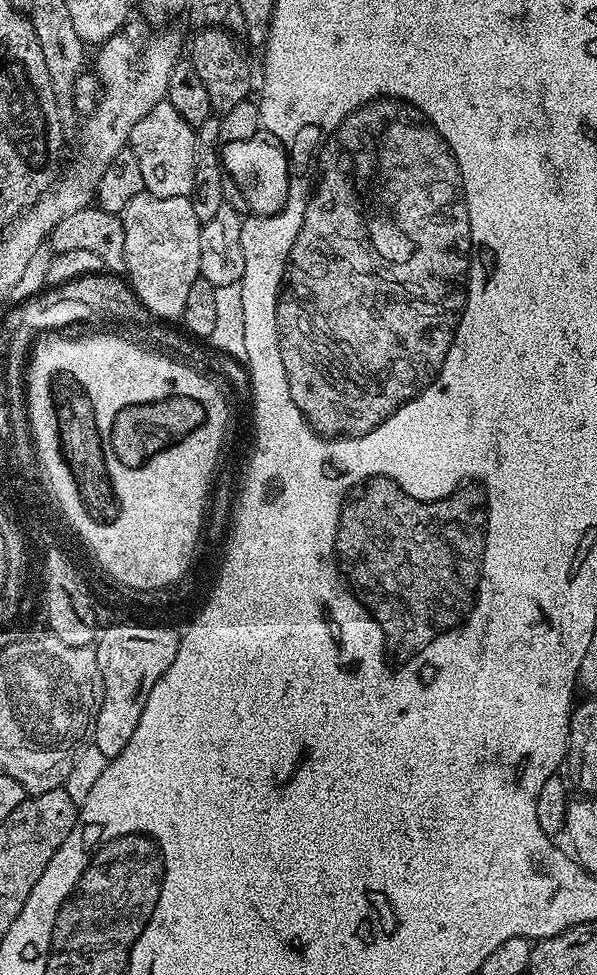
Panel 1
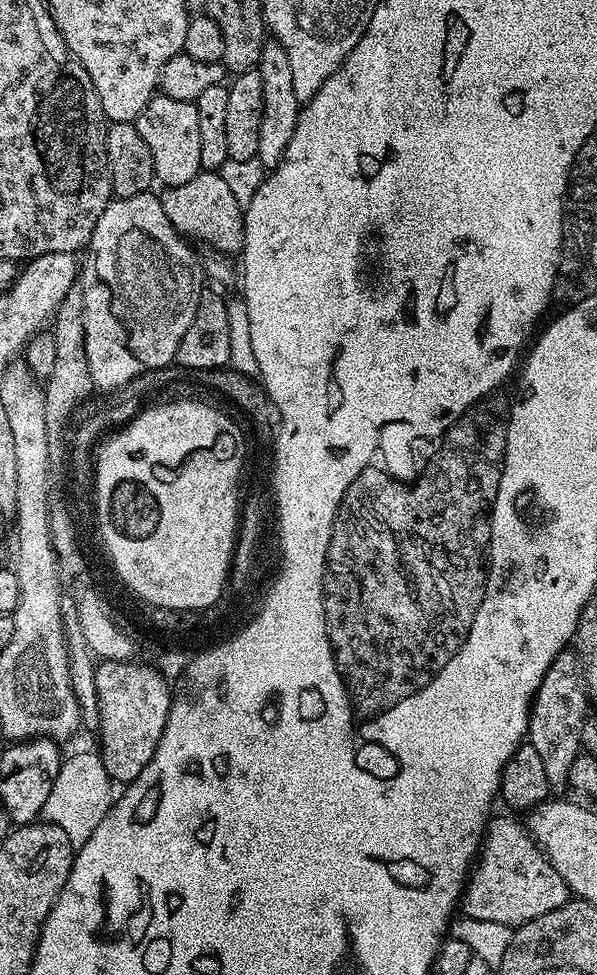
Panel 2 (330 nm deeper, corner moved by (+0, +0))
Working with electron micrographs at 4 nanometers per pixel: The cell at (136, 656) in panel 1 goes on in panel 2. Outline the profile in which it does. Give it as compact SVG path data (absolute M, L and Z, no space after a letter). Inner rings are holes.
M103 660L96 665L96 689L100 707L100 745L98 751L113 782L120 786L131 784L154 758L166 718L172 705L173 689L165 673L151 663L136 660Z

